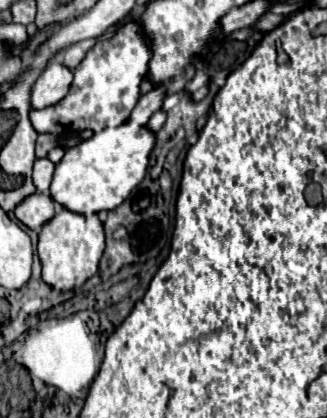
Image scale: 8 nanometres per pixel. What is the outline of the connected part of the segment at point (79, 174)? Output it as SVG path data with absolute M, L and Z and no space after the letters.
M120 124L106 128L82 144L66 150L64 158L56 164L50 184L50 196L66 210L76 214L98 214L102 210L118 208L134 190L148 170L148 156L154 148L156 136L144 126Z

